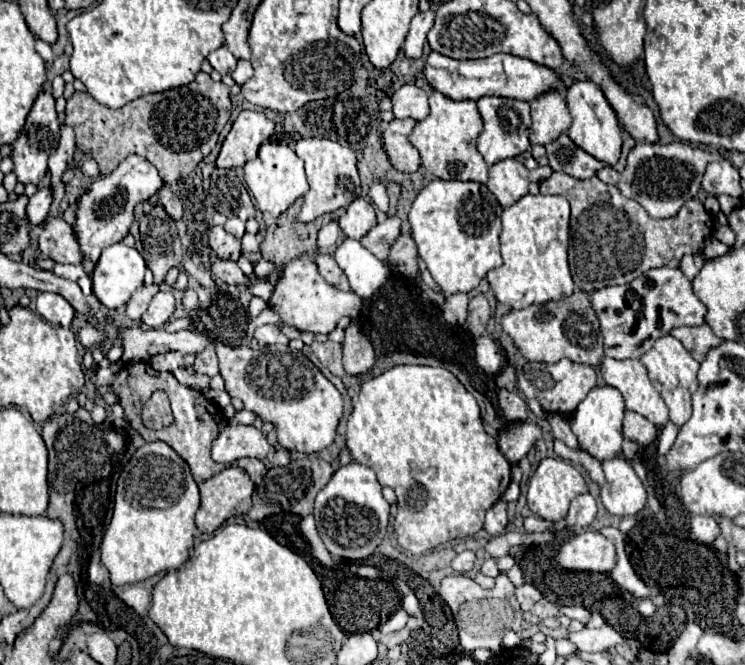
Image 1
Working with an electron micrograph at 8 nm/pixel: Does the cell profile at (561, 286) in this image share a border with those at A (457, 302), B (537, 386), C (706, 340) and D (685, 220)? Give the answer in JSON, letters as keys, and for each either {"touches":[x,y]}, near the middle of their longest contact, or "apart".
{"A":"apart","B":"apart","C":"apart","D":{"touches":[569,231]}}

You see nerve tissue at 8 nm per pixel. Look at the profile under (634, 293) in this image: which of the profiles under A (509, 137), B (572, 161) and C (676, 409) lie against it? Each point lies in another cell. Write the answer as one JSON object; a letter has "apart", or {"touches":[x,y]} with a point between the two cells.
{"A":"apart","B":"apart","C":{"touches":[653,344]}}

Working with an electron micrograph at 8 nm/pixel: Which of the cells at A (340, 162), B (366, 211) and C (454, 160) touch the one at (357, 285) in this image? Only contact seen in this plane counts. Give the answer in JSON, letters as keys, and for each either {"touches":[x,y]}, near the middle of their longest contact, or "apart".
{"A":"apart","B":{"touches":[352,238]},"C":"apart"}

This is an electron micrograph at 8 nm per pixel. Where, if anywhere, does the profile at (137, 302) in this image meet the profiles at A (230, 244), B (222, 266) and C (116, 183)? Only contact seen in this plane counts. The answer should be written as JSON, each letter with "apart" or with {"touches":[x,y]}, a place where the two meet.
{"A":"apart","B":"apart","C":"apart"}

